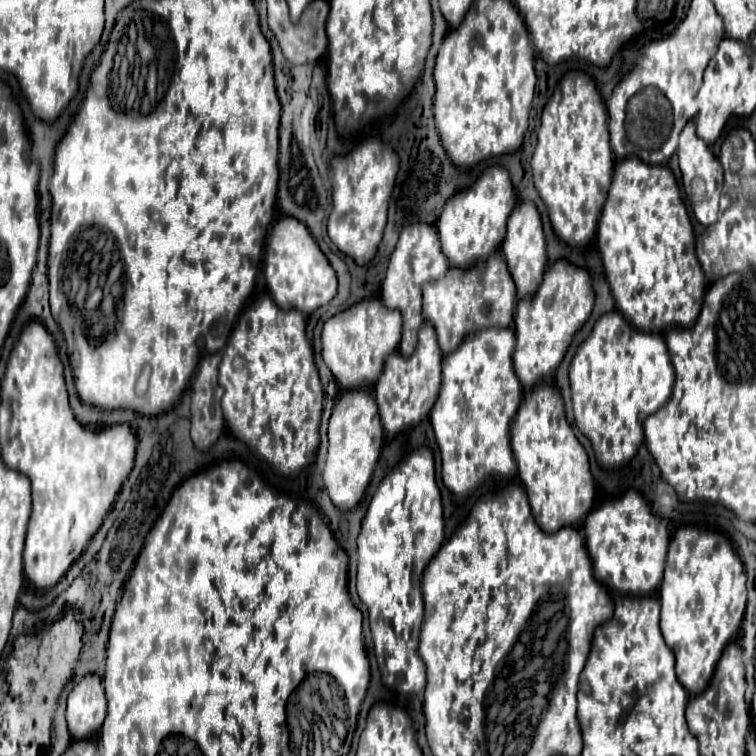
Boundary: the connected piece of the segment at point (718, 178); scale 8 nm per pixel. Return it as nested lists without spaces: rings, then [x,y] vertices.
[[[688,122],[688,126],[680,134],[678,163],[682,173],[682,184],[684,184],[684,190],[690,200],[690,206],[694,210],[696,220],[702,226],[710,226],[718,218],[718,200],[722,194],[722,166],[714,158],[710,148],[698,138],[698,134],[694,130],[694,122]]]

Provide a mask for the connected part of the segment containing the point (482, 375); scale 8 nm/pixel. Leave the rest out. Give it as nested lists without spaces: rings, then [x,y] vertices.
[[[482,330],[482,334],[470,334],[454,354],[442,360],[442,390],[430,412],[436,444],[442,454],[442,482],[452,492],[454,500],[464,502],[480,482],[490,474],[512,476],[516,474],[516,460],[510,448],[510,424],[516,416],[516,406],[522,402],[522,386],[512,372],[512,352],[516,346],[514,330]]]

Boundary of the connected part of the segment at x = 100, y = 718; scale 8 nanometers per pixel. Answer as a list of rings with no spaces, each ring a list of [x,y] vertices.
[[[90,674],[82,678],[68,696],[66,722],[74,740],[94,738],[106,718],[106,698],[102,678]]]

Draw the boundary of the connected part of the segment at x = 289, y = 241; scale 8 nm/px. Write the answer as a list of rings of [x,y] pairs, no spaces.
[[[284,216],[272,226],[272,232],[266,240],[264,266],[268,292],[282,310],[296,308],[304,314],[312,314],[316,308],[328,304],[336,296],[336,272],[306,226],[302,226],[302,222],[296,218]]]

